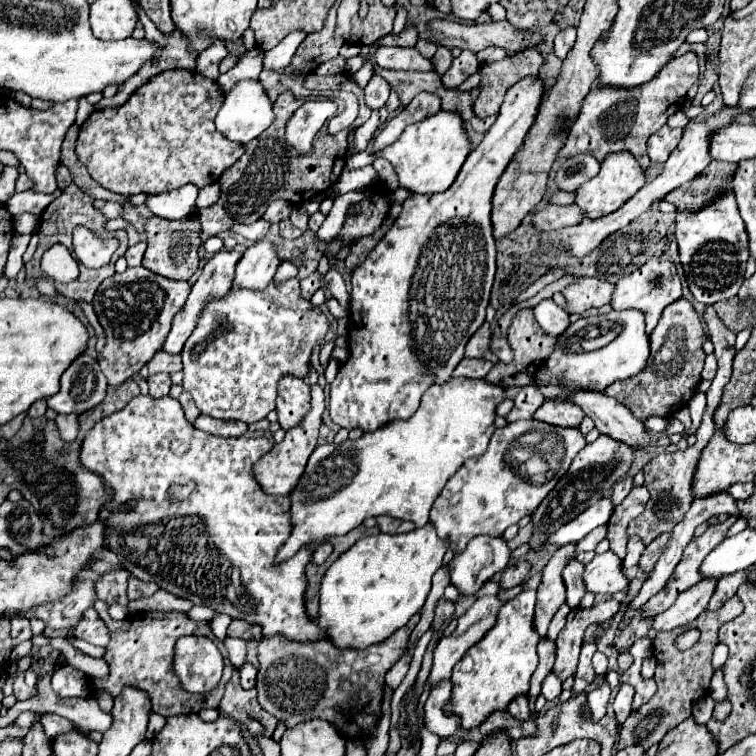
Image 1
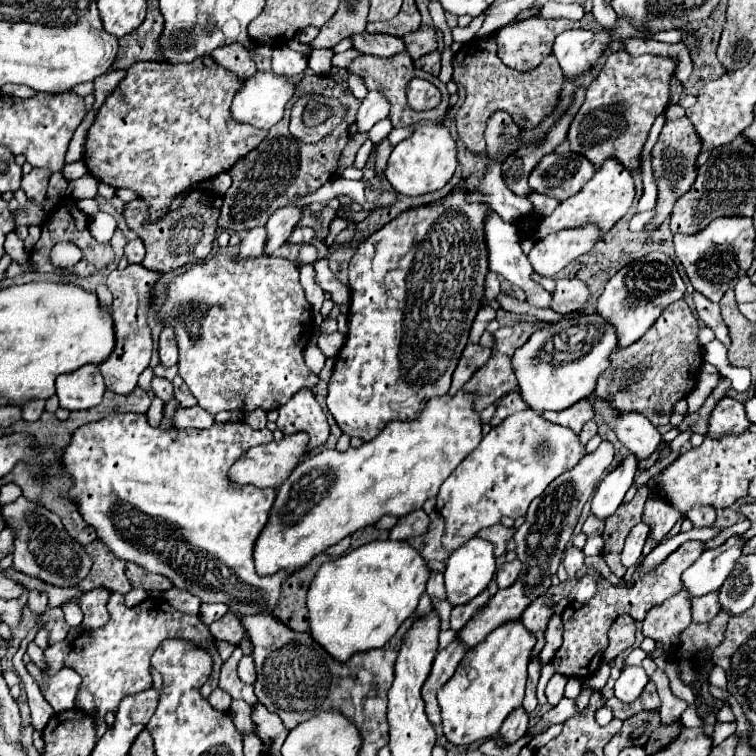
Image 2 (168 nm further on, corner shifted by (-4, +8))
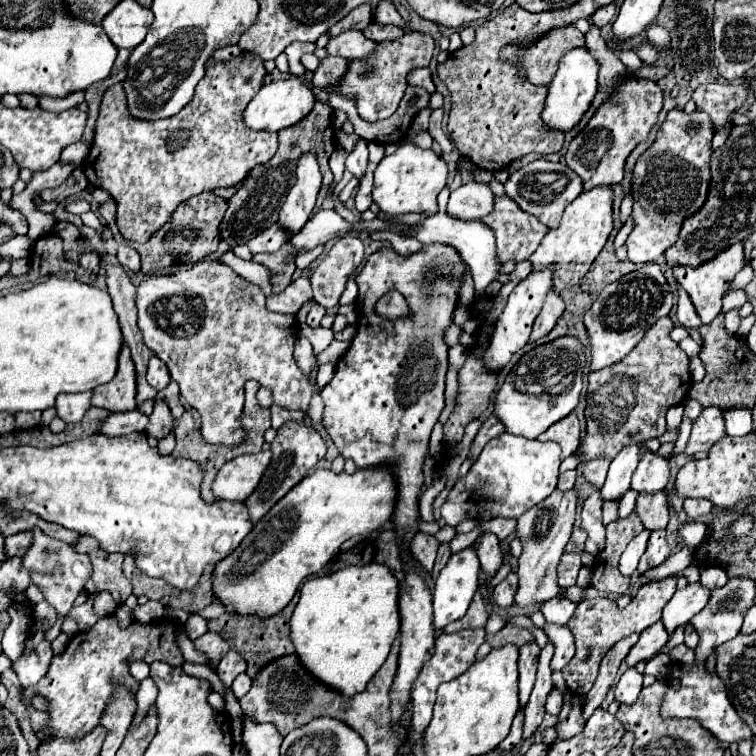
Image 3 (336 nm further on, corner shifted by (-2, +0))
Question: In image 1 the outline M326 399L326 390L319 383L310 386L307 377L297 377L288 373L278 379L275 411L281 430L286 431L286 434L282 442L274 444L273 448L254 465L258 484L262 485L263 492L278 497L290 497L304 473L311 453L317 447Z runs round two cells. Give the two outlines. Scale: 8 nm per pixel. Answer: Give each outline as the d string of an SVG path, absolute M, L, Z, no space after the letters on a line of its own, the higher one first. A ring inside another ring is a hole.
M284 374L278 379L275 411L281 430L288 431L300 424L311 408L311 386L307 377Z
M319 383L311 386L311 408L304 416L304 419L300 421L300 424L286 431L282 442L274 444L273 448L254 465L258 484L262 485L263 492L278 497L290 497L290 494L292 494L292 491L298 485L302 473L304 473L311 453L317 447L326 399L327 392Z

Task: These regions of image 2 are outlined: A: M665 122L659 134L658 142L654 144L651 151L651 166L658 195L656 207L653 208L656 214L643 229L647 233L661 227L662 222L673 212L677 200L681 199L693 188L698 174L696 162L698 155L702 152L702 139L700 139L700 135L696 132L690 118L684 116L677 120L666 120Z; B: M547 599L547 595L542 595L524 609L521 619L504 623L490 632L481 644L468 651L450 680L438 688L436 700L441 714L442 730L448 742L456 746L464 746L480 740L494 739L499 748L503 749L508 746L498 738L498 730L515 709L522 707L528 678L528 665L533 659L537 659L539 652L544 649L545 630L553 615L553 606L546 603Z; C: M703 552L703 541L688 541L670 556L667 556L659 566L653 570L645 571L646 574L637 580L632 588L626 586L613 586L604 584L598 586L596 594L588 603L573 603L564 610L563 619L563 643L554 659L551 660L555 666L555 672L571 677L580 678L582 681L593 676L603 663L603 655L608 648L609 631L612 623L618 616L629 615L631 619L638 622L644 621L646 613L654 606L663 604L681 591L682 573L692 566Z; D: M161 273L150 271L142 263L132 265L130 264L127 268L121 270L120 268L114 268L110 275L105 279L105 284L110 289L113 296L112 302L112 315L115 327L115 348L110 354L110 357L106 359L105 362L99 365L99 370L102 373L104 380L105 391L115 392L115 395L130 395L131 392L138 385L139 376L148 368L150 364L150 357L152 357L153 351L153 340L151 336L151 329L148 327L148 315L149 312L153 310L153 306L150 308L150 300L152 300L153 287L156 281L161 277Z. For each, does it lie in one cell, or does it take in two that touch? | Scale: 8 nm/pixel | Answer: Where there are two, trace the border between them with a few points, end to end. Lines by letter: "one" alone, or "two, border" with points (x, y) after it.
A: one
B: two, border (521, 619), (522, 625), (534, 637), (534, 645), (529, 655), (532, 659)
C: one
D: one

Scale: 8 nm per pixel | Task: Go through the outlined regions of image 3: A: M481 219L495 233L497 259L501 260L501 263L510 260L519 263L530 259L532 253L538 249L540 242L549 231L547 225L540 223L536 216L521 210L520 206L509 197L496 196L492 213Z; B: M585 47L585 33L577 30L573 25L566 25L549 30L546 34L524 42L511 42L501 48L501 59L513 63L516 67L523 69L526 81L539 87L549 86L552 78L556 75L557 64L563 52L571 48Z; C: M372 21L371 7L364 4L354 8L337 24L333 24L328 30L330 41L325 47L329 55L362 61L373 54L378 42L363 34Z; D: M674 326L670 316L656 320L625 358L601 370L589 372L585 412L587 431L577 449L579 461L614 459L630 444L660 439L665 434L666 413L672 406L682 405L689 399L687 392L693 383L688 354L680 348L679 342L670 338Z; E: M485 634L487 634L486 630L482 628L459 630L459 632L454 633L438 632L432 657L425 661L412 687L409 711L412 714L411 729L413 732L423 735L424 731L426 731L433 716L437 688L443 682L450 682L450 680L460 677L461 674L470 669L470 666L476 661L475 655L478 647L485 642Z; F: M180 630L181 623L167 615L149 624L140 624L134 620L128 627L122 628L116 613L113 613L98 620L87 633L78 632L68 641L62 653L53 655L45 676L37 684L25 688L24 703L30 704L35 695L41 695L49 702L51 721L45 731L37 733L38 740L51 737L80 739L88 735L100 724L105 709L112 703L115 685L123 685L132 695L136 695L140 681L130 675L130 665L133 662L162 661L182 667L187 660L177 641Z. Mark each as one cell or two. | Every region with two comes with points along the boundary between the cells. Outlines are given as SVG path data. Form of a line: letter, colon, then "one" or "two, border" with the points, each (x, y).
A: one
B: one
C: two, border (362, 31), (353, 28), (346, 29), (330, 39)
D: one
E: one
F: one

